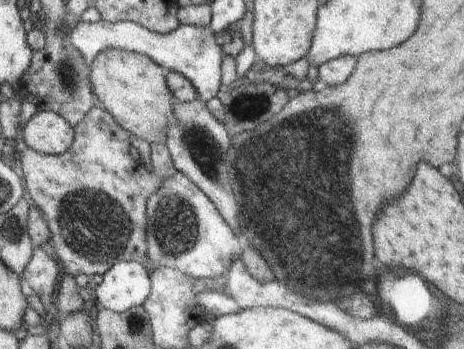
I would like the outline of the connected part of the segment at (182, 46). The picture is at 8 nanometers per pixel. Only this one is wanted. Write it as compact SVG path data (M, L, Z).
M80 19L80 22L75 22L71 32L71 43L83 54L86 61L92 61L93 58L104 49L120 49L133 53L142 53L151 57L156 61L157 65L161 65L166 72L176 71L195 86L197 96L206 104L208 100L216 97L220 86L222 86L222 61L225 53L222 49L223 40L211 29L211 26L192 26L180 25L174 31L160 34L150 29L145 29L143 26L132 21L110 22L102 19L97 22L86 22Z

